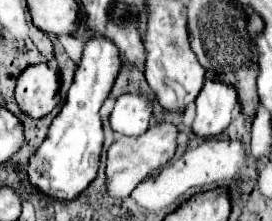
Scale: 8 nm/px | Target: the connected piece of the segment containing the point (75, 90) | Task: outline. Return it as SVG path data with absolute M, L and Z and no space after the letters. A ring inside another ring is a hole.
M91 38L85 42L83 58L77 66L75 80L67 92L67 100L49 126L43 146L29 158L27 176L31 186L53 200L75 200L97 176L103 150L103 126L99 108L111 92L111 86L121 70L119 50L107 38Z

